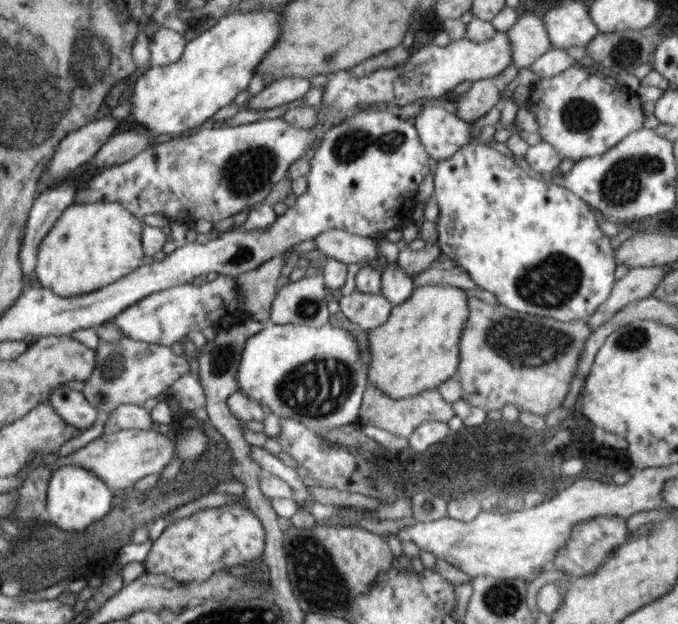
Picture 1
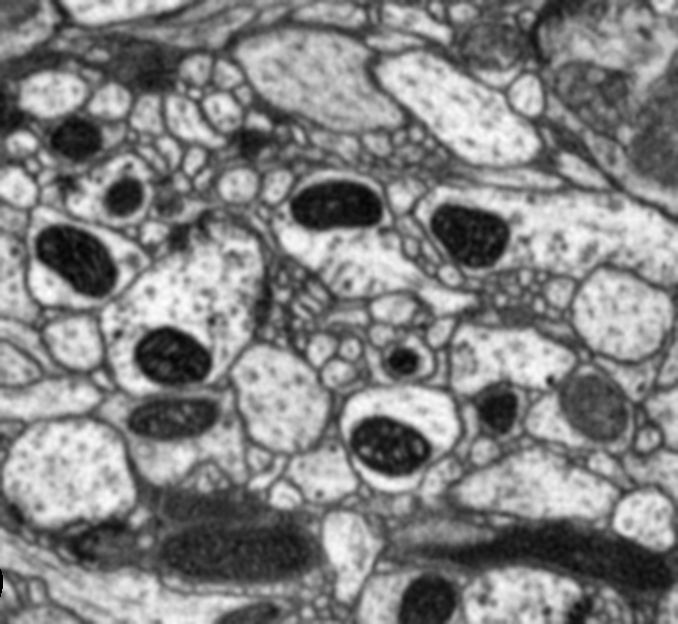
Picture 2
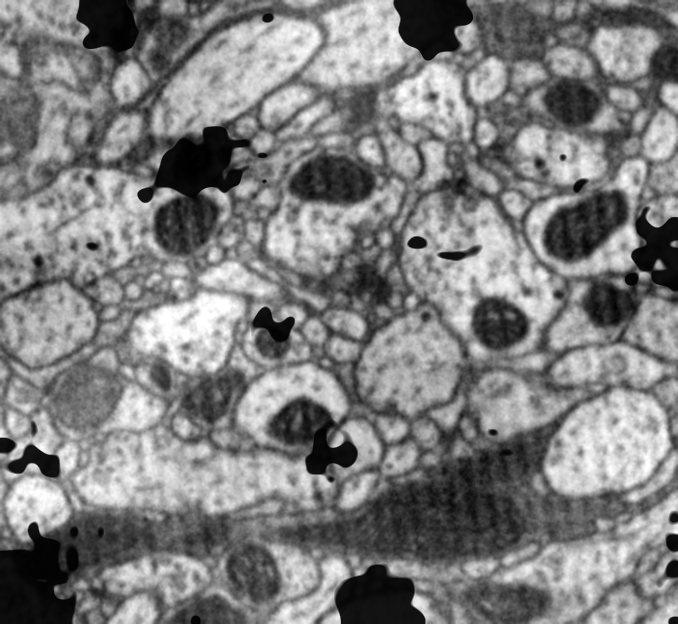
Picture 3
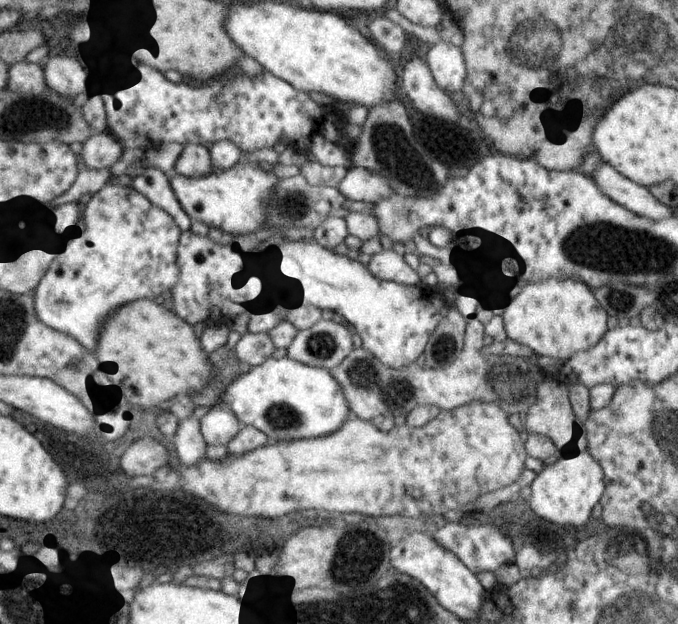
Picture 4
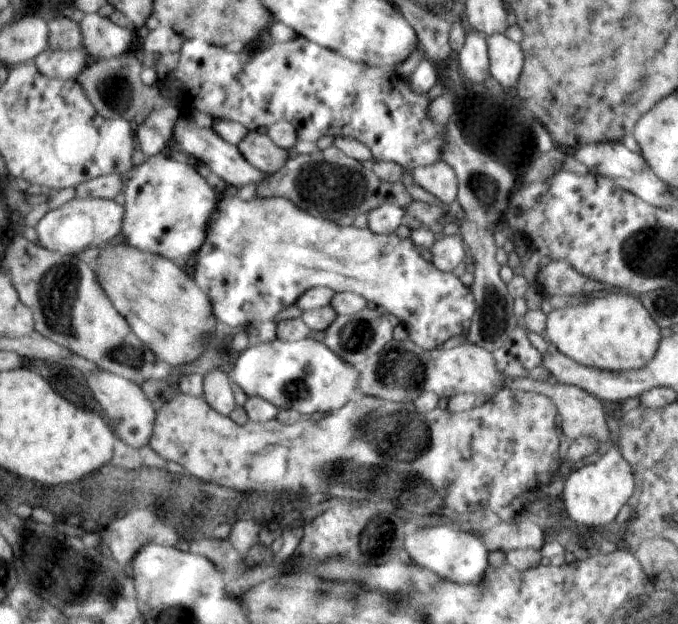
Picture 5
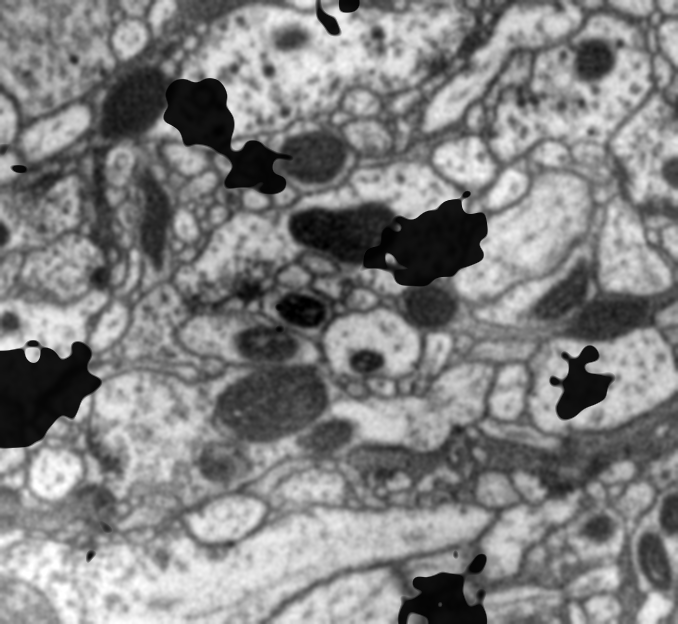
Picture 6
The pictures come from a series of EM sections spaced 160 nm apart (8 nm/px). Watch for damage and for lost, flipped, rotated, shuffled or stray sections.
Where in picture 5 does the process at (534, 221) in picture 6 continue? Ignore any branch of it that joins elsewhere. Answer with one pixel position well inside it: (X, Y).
(164, 309)

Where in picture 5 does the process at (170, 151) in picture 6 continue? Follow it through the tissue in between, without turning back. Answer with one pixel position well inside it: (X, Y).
(439, 178)

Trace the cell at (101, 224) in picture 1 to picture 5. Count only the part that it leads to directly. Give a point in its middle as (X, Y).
(614, 333)

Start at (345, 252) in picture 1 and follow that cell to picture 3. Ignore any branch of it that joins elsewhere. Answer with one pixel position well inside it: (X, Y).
(231, 276)

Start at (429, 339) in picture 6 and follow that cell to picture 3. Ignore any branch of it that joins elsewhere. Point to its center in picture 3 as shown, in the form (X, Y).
(401, 459)

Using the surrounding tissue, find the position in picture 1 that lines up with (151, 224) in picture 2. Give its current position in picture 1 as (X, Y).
(548, 147)

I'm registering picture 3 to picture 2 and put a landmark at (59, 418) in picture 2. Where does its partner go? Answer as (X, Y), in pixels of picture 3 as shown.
(618, 380)

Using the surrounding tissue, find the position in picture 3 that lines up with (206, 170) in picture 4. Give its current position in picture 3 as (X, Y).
(375, 166)

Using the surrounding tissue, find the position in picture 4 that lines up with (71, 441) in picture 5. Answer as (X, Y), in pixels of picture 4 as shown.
(41, 477)

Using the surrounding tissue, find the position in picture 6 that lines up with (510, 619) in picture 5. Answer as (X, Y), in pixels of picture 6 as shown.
(150, 596)

